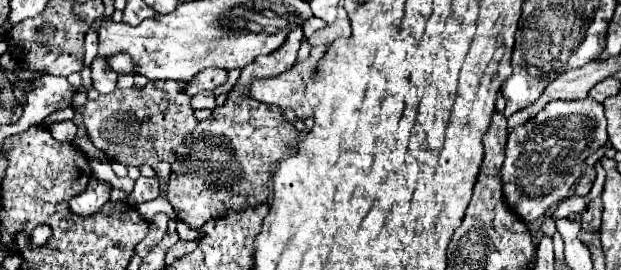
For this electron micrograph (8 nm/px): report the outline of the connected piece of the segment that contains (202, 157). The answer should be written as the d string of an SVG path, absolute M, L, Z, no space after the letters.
M302 26L294 28L288 34L288 40L284 40L284 48L280 48L280 52L272 52L268 56L258 56L252 64L248 64L242 70L242 76L238 78L236 86L228 94L226 104L218 106L206 120L202 120L194 128L190 138L186 136L186 140L180 144L180 148L176 148L176 162L172 164L172 174L170 174L168 188L166 188L166 200L172 204L176 218L180 222L186 222L190 228L202 228L202 224L206 224L212 218L228 216L228 212L238 212L238 210L268 202L270 180L274 176L274 170L276 170L278 162L282 160L282 156L288 154L288 152L280 154L280 150L296 150L296 146L300 142L300 132L294 128L294 124L290 124L282 116L282 110L278 106L268 106L268 104L260 104L260 102L252 100L248 96L248 86L254 78L272 78L272 76L278 76L280 72L286 72L288 68L292 68L292 64L296 62L302 40L304 40Z

